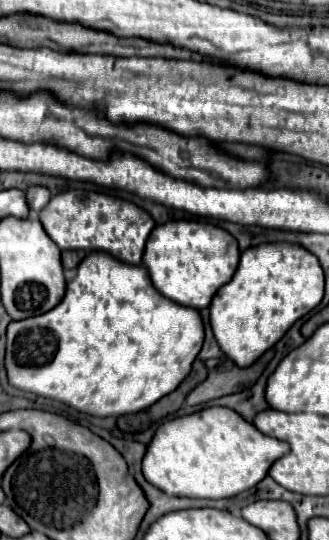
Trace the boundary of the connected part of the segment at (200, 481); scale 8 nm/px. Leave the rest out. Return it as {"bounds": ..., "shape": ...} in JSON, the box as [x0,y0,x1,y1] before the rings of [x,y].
{"bounds":[142,407,288,499],"shape":[[[208,407],[160,425],[144,455],[142,471],[152,485],[168,495],[226,499],[260,483],[270,465],[288,451],[288,443],[260,433],[234,409]]]}

